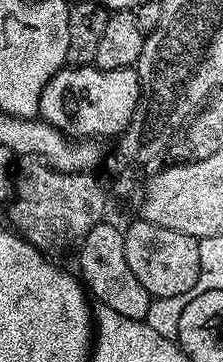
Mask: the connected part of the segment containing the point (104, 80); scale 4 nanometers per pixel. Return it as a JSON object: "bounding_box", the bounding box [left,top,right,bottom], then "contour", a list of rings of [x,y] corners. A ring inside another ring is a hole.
{"bounding_box":[38,66,142,138],"contour":[[[67,66],[44,86],[38,116],[71,138],[117,138],[130,125],[142,91],[134,68],[104,70],[93,66]]]}

